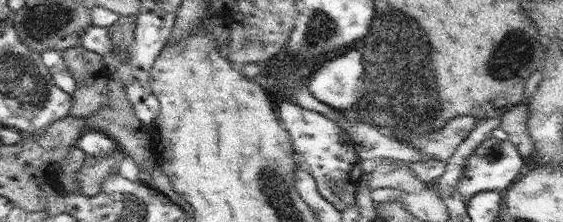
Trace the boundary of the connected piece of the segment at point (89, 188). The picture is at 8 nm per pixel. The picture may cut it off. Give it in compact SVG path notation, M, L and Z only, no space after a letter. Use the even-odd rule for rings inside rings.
M119 148L104 156L86 154L80 171L77 172L78 190L86 196L96 196L103 189L103 182L111 174L118 173L118 166L126 156Z

